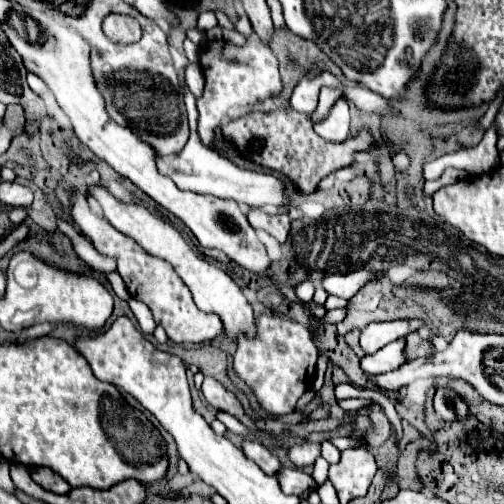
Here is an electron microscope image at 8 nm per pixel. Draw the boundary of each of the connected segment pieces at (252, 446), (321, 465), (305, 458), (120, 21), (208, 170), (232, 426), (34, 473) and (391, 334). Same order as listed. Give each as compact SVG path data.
M243 440L241 450L243 450L243 454L245 454L249 460L253 460L265 474L275 476L275 474L279 472L281 462L279 462L261 442L257 442L257 440Z
M319 458L317 464L315 464L315 468L313 468L313 474L311 474L313 480L317 482L317 486L315 486L313 490L317 490L317 488L325 482L325 478L327 478L327 470L329 470L329 464L327 464L323 458Z
M301 442L301 444L293 444L287 450L289 460L297 466L297 468L305 468L305 466L313 466L315 460L321 456L321 444L319 442Z
M109 14L103 20L103 32L113 40L121 44L133 44L141 38L141 26L135 18L129 18L127 14Z
M184 86L183 100L189 112L189 126L191 126L191 136L189 142L185 144L183 152L177 156L167 156L167 158L159 158L157 160L157 168L159 172L167 174L169 178L173 178L173 182L181 188L181 190L195 190L199 194L213 194L217 198L231 198L239 204L247 204L247 206L287 206L289 198L285 194L285 182L273 174L259 174L259 172L251 172L251 170L243 170L239 166L235 166L233 162L229 162L227 158L219 156L217 152L201 146L201 140L197 136L197 108L195 108L195 96L191 94L191 90Z
M218 412L217 419L220 420L226 426L226 428L233 433L243 436L250 434L249 430L229 413Z
M45 466L31 468L31 478L39 486L43 486L43 488L47 488L51 492L57 492L57 494L65 494L67 490L71 490L71 486L59 474L55 474L51 468L45 468Z
M393 320L393 322L373 322L361 332L361 348L367 354L375 354L385 344L419 330L425 322L419 320Z

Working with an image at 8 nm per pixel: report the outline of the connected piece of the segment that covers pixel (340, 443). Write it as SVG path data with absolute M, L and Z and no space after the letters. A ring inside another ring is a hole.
M351 437L329 438L329 442L331 442L333 446L337 446L340 451L343 451L348 448L358 448L359 446L361 446L361 444L369 446L369 444L367 444L366 439L355 440Z

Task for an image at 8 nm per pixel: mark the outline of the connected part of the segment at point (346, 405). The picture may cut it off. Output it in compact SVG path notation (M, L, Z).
M347 398L347 400L339 400L337 402L343 410L347 410L347 412L357 412L357 410L361 410L361 408L367 408L369 404L373 404L371 400L357 400L357 398Z

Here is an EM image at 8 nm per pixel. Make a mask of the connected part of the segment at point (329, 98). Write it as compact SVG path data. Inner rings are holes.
M321 88L321 94L319 94L319 106L317 106L317 110L315 110L315 114L313 114L313 122L317 122L319 118L323 118L329 110L331 110L331 106L333 106L333 102L337 100L337 98L341 98L341 94L343 94L343 90L341 88Z

